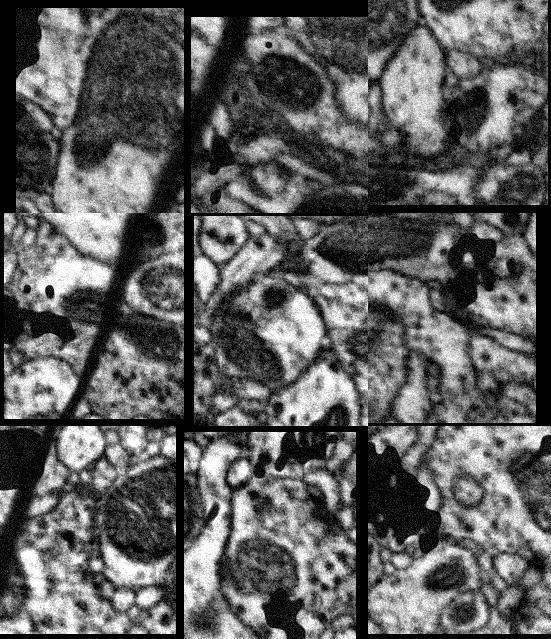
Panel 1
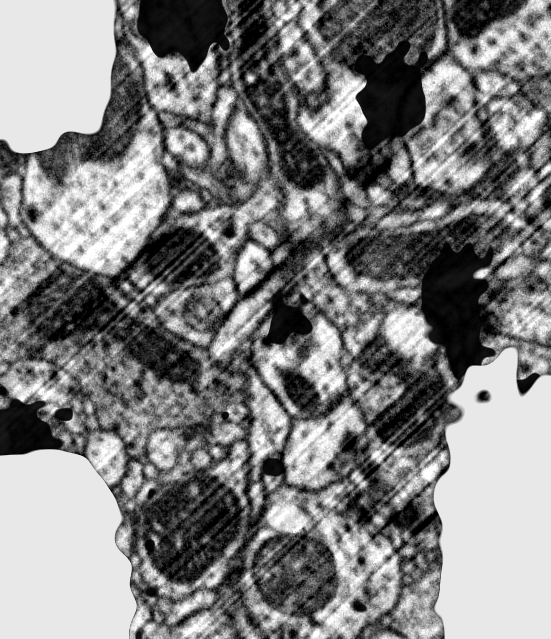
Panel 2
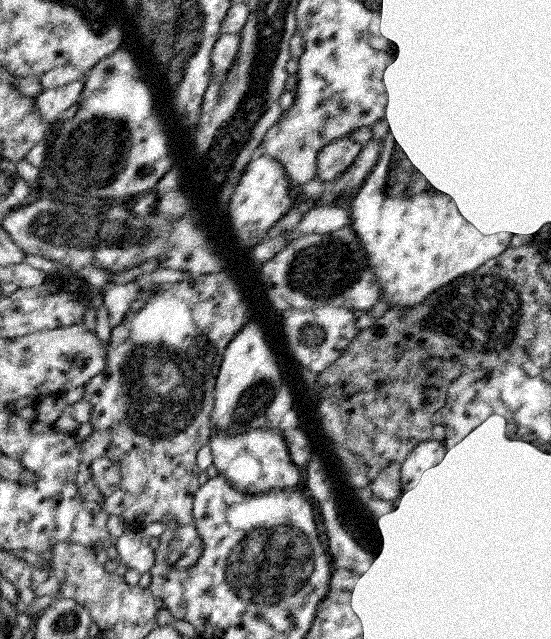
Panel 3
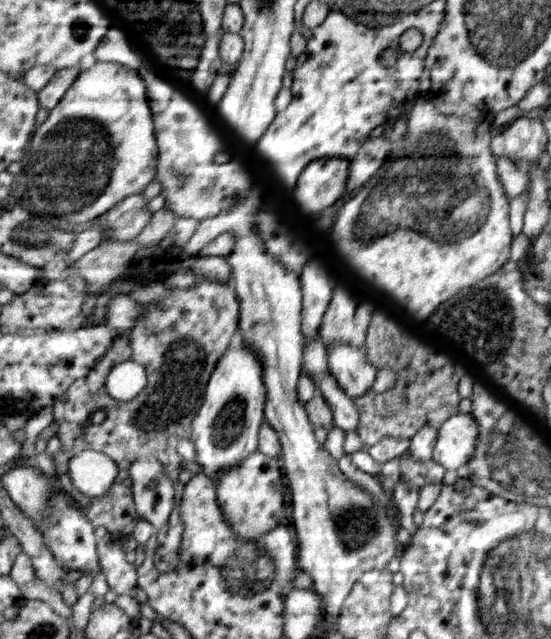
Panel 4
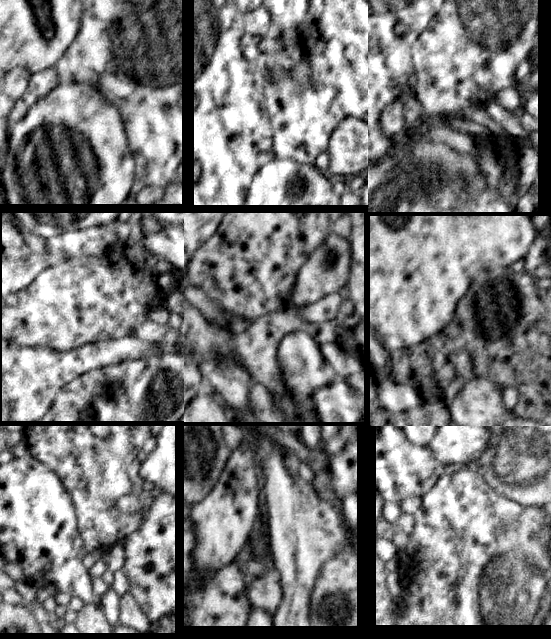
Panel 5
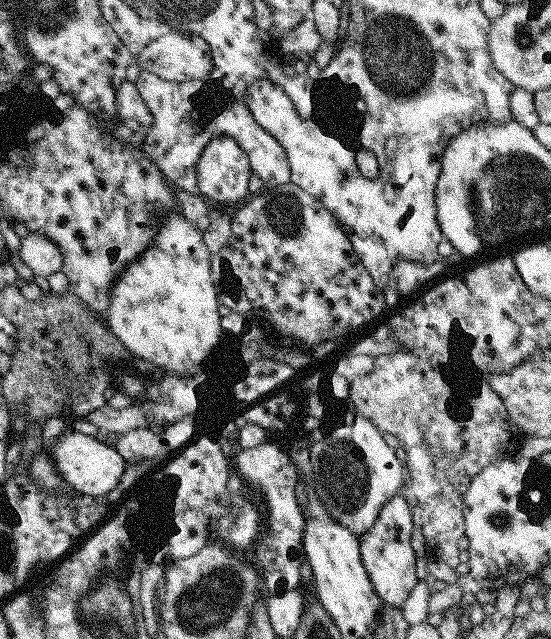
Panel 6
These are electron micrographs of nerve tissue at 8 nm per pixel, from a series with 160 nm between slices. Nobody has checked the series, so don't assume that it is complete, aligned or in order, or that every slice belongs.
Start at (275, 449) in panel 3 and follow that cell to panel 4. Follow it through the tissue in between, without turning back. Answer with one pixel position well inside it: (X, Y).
(251, 493)

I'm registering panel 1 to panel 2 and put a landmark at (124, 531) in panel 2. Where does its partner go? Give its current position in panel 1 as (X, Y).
(95, 516)

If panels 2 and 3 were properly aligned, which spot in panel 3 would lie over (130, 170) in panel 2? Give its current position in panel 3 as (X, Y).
(406, 178)

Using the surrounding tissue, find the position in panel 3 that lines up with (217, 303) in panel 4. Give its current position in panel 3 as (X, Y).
(226, 310)

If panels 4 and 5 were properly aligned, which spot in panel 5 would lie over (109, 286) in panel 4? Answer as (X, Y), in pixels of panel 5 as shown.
(101, 292)

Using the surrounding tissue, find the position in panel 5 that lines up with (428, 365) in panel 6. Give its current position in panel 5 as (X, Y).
(117, 371)

